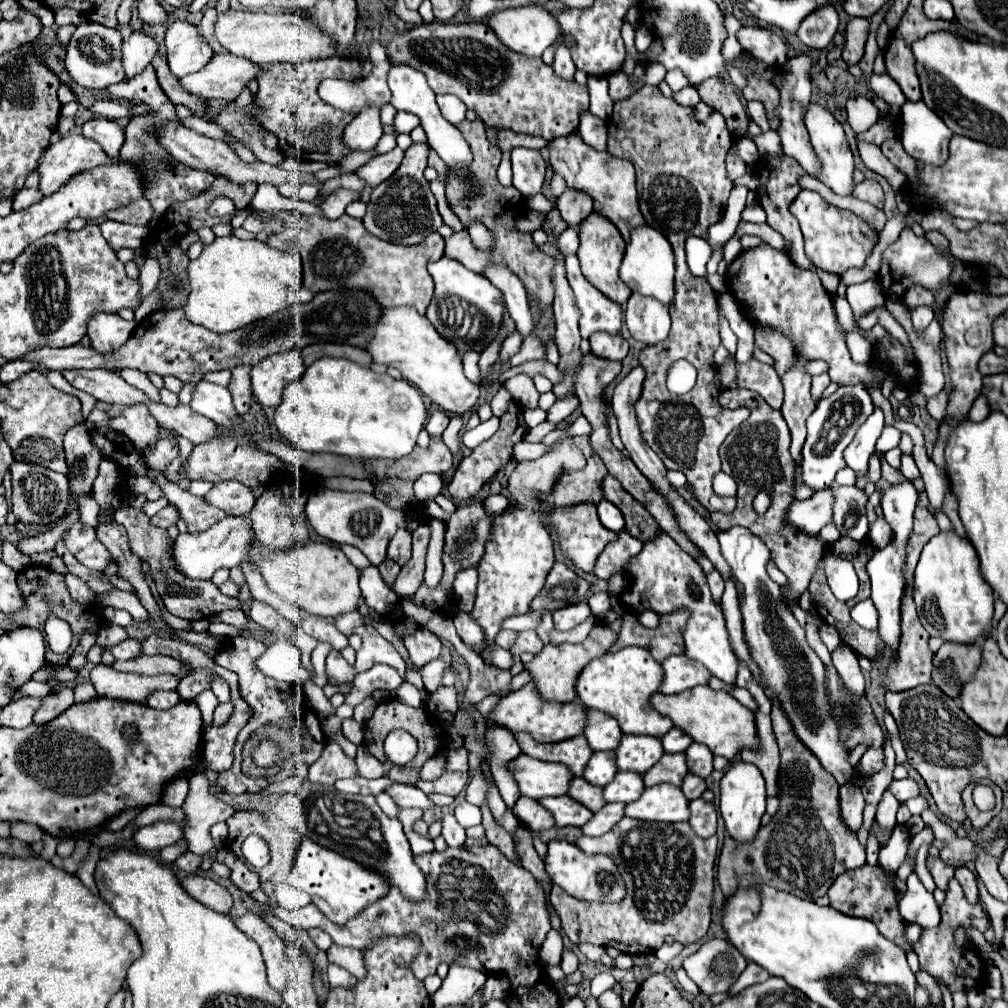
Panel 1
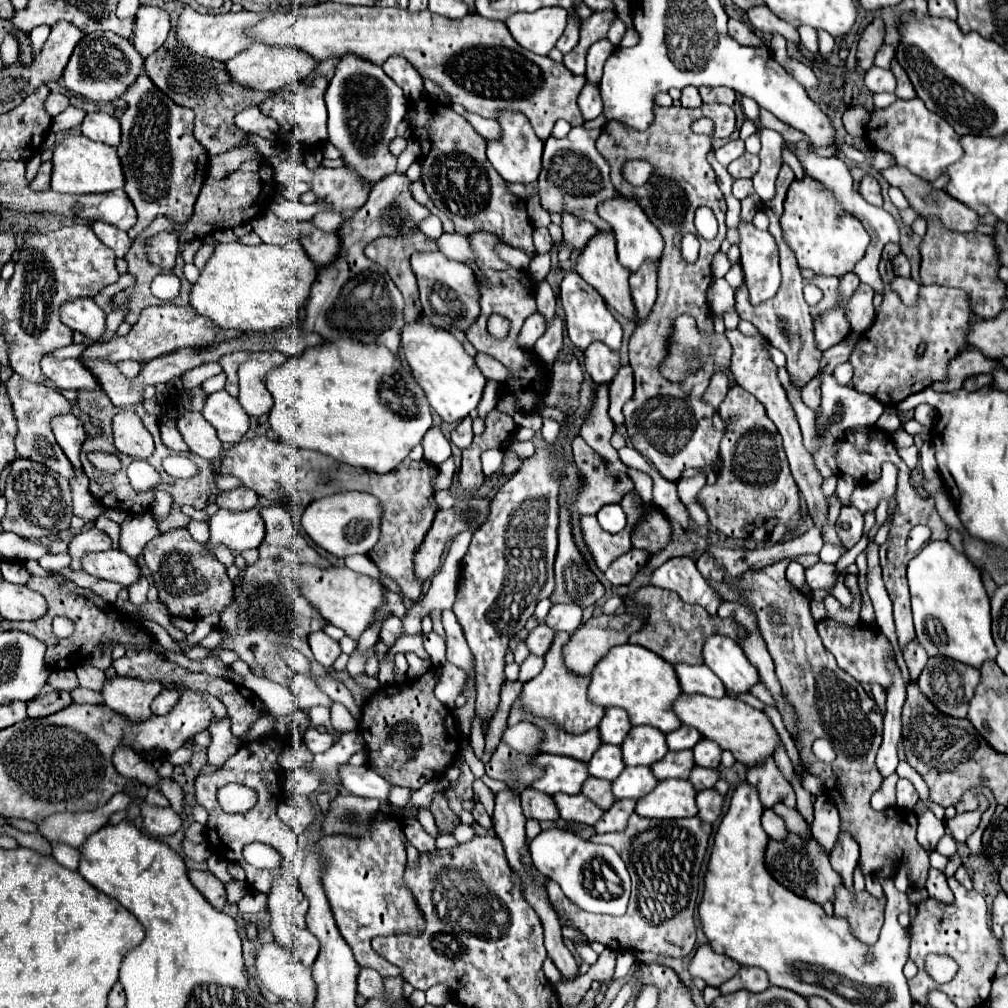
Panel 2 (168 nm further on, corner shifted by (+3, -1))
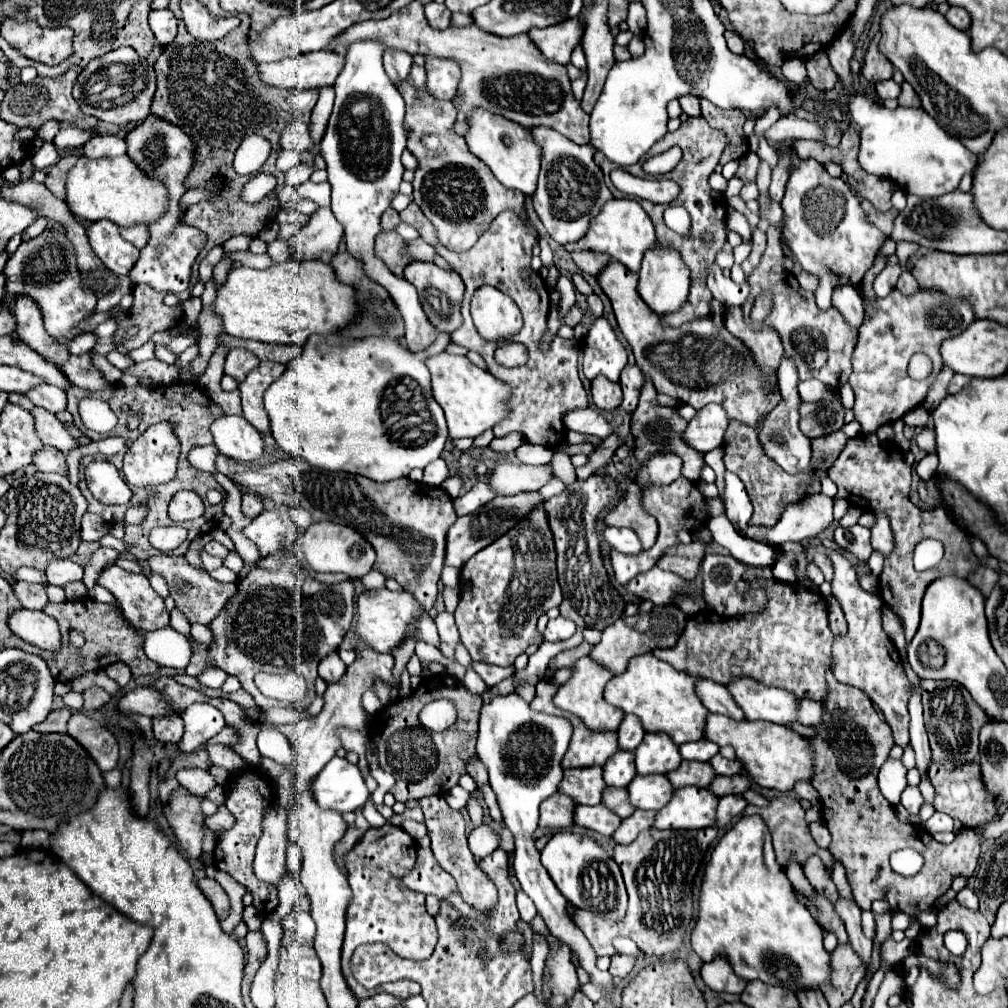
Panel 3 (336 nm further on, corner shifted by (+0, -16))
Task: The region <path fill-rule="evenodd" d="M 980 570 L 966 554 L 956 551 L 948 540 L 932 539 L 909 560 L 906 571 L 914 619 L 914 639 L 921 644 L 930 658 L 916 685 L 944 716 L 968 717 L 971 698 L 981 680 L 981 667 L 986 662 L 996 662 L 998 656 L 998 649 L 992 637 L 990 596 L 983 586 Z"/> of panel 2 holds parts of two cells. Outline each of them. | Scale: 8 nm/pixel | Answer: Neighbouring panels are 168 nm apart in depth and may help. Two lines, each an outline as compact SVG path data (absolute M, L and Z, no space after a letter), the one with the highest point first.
M929 540L922 549L909 560L906 571L910 587L915 638L930 657L947 657L974 669L981 670L986 662L996 662L998 649L992 637L990 596L982 583L981 568L976 566L966 554L959 553L948 540Z
M930 657L920 673L916 685L928 701L944 713L944 716L967 718L971 698L975 695L976 687L979 686L981 672L970 665L964 665L959 661L947 659L947 657Z

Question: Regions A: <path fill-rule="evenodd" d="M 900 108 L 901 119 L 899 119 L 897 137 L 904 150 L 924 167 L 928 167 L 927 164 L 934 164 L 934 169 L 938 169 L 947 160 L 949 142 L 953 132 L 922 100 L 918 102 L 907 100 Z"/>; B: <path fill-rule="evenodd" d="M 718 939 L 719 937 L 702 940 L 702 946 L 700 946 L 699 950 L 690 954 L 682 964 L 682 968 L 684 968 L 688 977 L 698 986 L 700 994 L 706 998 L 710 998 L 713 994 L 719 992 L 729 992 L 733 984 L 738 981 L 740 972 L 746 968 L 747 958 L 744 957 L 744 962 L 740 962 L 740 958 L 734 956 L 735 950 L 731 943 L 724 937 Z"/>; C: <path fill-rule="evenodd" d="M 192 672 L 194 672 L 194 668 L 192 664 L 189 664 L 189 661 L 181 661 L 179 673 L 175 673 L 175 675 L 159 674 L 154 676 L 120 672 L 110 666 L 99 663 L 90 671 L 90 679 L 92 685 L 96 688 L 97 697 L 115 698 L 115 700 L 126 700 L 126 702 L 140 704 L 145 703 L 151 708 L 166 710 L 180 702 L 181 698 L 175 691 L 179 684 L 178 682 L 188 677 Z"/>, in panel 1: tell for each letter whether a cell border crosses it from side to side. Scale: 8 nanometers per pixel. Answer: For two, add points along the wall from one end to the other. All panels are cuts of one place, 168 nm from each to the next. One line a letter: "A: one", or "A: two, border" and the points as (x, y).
A: one
B: one
C: two, border (174, 691), (156, 689), (146, 697), (145, 702)

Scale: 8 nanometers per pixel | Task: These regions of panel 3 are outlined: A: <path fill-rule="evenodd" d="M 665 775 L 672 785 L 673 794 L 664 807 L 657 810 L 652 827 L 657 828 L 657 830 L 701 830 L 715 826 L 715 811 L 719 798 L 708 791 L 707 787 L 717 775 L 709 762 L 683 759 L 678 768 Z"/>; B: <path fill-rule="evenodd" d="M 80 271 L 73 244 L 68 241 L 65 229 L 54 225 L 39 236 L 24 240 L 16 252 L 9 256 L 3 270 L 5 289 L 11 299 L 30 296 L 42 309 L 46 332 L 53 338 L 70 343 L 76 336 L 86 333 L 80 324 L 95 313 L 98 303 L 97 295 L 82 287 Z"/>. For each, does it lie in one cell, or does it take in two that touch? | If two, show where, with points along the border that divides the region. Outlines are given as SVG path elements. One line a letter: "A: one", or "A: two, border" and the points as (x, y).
A: two, border (706, 788), (685, 785), (673, 789)
B: one

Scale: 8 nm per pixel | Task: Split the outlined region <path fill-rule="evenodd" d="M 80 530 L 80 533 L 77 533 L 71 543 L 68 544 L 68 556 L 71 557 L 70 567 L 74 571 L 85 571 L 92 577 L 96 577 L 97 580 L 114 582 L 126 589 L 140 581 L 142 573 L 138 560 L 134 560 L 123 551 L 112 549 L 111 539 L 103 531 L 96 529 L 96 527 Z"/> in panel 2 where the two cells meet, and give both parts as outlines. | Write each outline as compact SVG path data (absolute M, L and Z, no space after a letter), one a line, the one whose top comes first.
M96 527L80 530L80 533L77 533L68 544L68 556L71 557L70 567L74 571L82 570L82 559L88 553L112 549L111 539L103 531L96 529Z
M116 549L88 553L82 559L82 571L97 580L114 582L126 589L142 576L139 561Z

